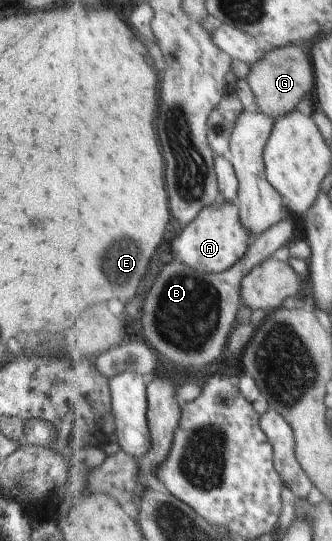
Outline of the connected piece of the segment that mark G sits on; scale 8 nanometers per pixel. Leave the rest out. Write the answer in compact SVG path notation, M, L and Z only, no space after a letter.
M293 44L279 48L271 47L260 62L251 65L247 80L254 91L257 110L275 119L296 110L305 98L313 95L316 84L315 68L308 54Z

